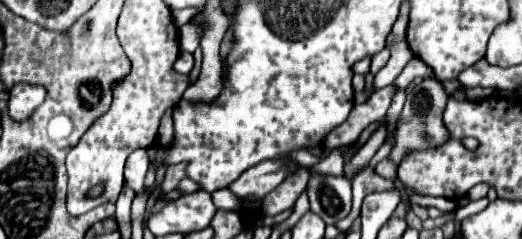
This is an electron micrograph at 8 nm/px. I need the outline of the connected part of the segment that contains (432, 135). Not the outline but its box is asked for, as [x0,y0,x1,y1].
[390,78,448,166]

